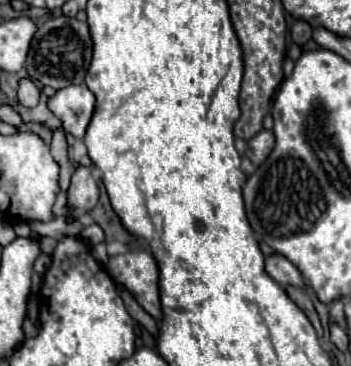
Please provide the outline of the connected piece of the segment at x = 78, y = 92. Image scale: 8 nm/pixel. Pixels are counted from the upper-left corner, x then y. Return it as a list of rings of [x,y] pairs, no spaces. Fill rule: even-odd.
[[[68,85],[58,89],[48,97],[48,109],[60,119],[62,127],[72,133],[76,139],[82,139],[86,127],[94,113],[96,97],[86,85]]]

